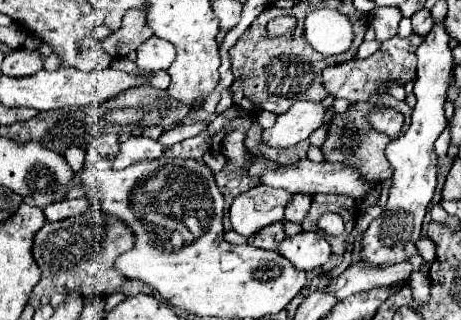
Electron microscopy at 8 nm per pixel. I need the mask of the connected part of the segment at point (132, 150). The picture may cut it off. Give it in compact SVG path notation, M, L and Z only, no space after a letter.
M143 135L139 137L129 137L127 141L123 141L119 145L119 153L113 159L113 169L125 169L137 161L143 159L159 159L163 155L165 147L161 143L157 143L155 139L147 139Z

